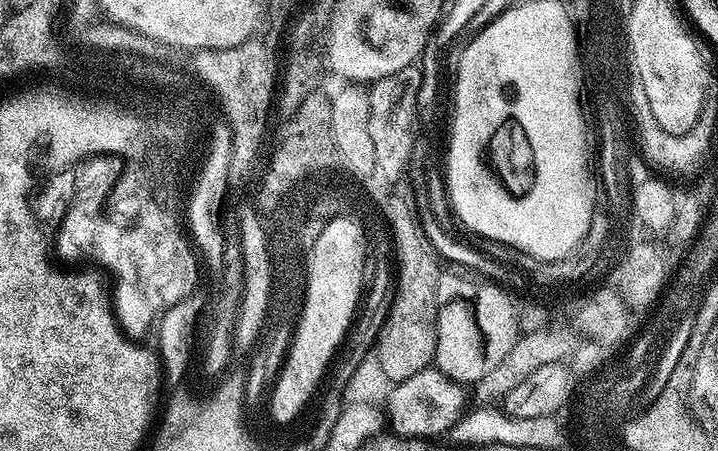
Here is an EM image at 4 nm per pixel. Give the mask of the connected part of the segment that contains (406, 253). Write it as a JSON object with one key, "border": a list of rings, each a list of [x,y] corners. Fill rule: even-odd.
{"border":[[[392,216],[390,236],[396,243],[396,264],[394,263],[394,291],[388,313],[380,327],[380,333],[374,345],[374,355],[378,358],[382,370],[391,383],[405,381],[424,368],[429,367],[436,359],[438,342],[438,282],[441,259],[436,255],[430,238],[422,230],[417,216]]]}

